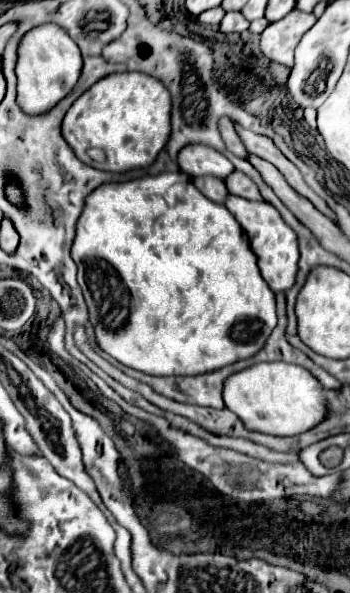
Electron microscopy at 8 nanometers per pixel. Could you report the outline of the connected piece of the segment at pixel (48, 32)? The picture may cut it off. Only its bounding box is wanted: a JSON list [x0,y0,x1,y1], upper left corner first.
[17,23,81,115]

